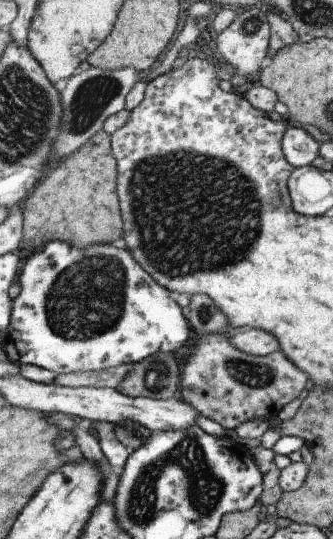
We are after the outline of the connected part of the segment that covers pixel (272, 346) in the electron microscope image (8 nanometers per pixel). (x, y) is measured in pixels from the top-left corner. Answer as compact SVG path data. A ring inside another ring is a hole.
M244 327L241 332L227 338L231 346L235 346L239 352L251 356L266 356L278 351L277 340L271 334L253 328Z

